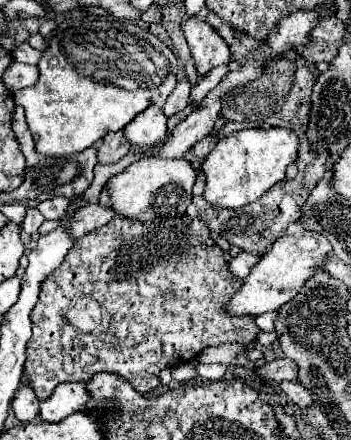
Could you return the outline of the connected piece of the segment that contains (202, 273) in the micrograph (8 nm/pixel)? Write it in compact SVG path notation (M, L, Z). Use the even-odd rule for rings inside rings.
M181 215L167 223L145 225L113 217L107 225L77 239L61 267L55 269L55 275L43 281L43 295L39 295L35 311L31 311L33 335L27 343L27 361L21 381L31 381L39 401L49 399L57 383L87 381L101 371L127 379L139 393L149 393L159 385L163 367L187 363L205 347L223 343L249 345L255 341L261 329L253 323L253 317L223 315L223 303L227 303L239 287L241 279L227 275L223 251L215 245L203 221Z

